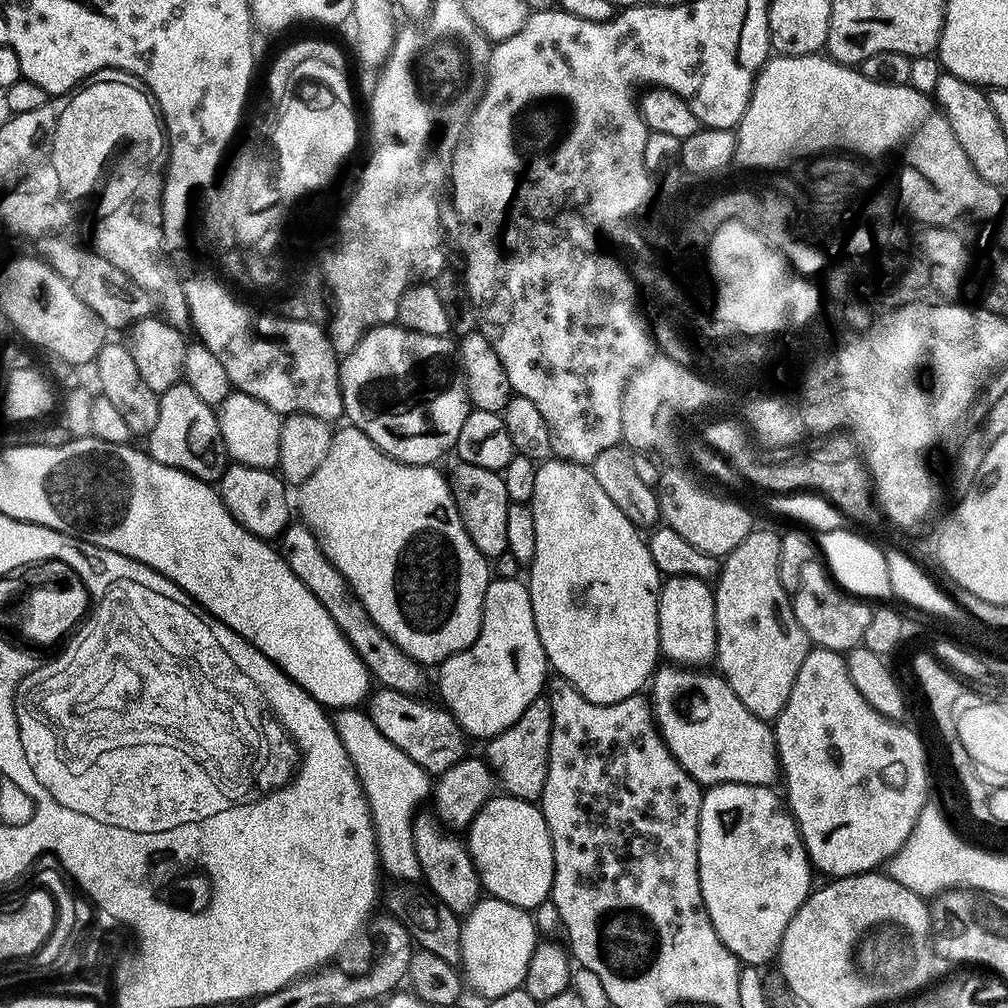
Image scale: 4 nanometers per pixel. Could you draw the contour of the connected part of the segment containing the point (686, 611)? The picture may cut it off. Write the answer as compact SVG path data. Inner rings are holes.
M670 576L660 585L658 638L665 661L676 666L704 666L716 655L716 619L709 581L693 576Z

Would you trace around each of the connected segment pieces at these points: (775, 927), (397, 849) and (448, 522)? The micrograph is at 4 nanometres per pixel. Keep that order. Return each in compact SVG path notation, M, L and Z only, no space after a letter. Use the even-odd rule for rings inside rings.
M713 784L704 792L702 810L700 811L700 833L698 834L698 878L706 910L710 914L710 922L722 938L725 946L736 955L736 959L744 966L765 966L780 955L780 943L786 934L786 926L790 926L790 918L800 909L802 902L813 891L812 876L814 869L808 859L808 851L800 837L796 819L788 811L788 805L782 799L781 793L775 787L767 784Z
M360 714L357 720L352 720L342 732L343 750L347 760L351 764L353 771L356 772L360 785L364 787L364 796L368 799L368 813L372 816L372 829L376 835L376 854L378 864L381 869L384 868L393 876L396 882L415 882L421 879L420 867L418 866L418 856L414 850L412 842L412 821L414 811L412 804L419 802L424 795L426 797L430 792L430 776L425 772L422 766L412 762L410 758L398 750L391 742L382 736L368 720L367 715Z
M351 426L337 427L332 434L330 450L326 450L326 458L318 465L318 470L306 478L306 482L299 485L300 492L300 516L299 519L307 526L316 539L320 553L328 559L329 563L336 567L338 574L342 576L348 584L353 595L364 613L374 622L386 636L394 642L412 660L421 666L439 665L441 660L448 656L458 654L466 650L478 636L480 629L480 615L484 605L484 592L488 589L490 579L490 560L470 542L470 536L462 526L462 518L456 509L456 503L452 497L452 485L449 477L439 472L439 467L430 464L403 464L401 460L396 460L393 456L388 456L362 430Z

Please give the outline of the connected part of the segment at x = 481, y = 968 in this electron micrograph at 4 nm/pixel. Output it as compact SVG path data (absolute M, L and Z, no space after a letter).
M484 898L463 917L460 964L467 987L469 984L478 995L491 998L523 985L531 956L538 945L536 924L532 916L533 913L527 908Z

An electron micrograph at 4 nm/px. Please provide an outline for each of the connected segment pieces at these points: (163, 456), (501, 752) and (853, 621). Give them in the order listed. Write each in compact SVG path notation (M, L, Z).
M183 382L159 393L159 398L158 422L154 422L154 430L146 437L148 455L199 480L219 481L230 461L222 442L216 408L202 402L202 398L198 398L198 394L194 394L194 390Z
M538 698L506 730L491 737L482 753L494 773L494 780L505 793L519 800L539 801L548 769L548 746L552 729L552 710L547 699Z
M813 559L803 566L799 588L792 594L792 609L796 620L813 645L834 649L842 654L863 643L873 609L868 608L865 601L842 595L841 591L830 581L825 567L819 563Z

